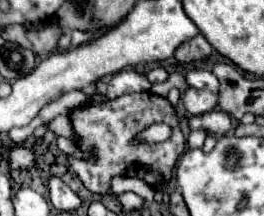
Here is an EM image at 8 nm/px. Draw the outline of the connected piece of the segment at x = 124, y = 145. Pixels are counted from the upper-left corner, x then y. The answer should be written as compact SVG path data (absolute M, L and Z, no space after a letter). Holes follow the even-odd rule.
M149 91L145 93L129 93L115 101L103 103L101 107L83 105L71 111L71 123L79 137L77 145L85 153L97 155L97 163L81 161L75 157L69 157L71 167L83 181L83 185L93 193L107 193L109 181L113 175L135 175L147 181L149 185L167 185L171 181L171 173L175 167L175 161L185 151L185 139L179 129L179 119L173 109L173 105L165 97L157 97ZM151 123L167 123L173 127L171 139L147 147L147 143L133 143L135 135L143 127L149 127Z

